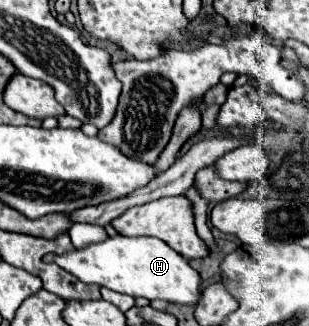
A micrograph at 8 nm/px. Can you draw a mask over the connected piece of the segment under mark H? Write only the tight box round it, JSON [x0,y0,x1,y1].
[57,234,201,306]

